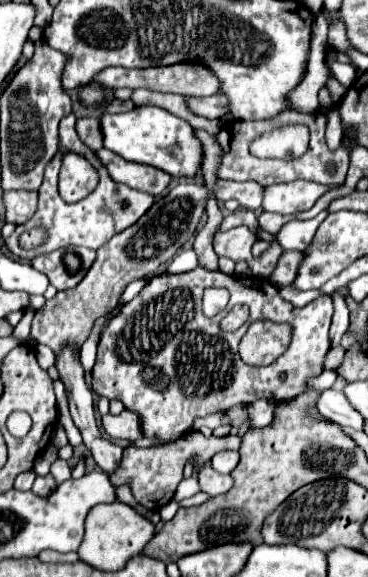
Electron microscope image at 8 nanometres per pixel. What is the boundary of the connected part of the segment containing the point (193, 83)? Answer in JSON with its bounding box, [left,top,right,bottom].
[94,62,220,98]

